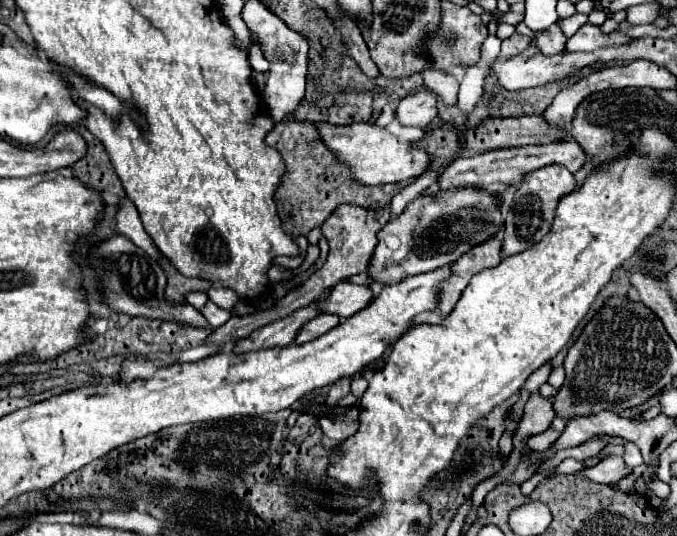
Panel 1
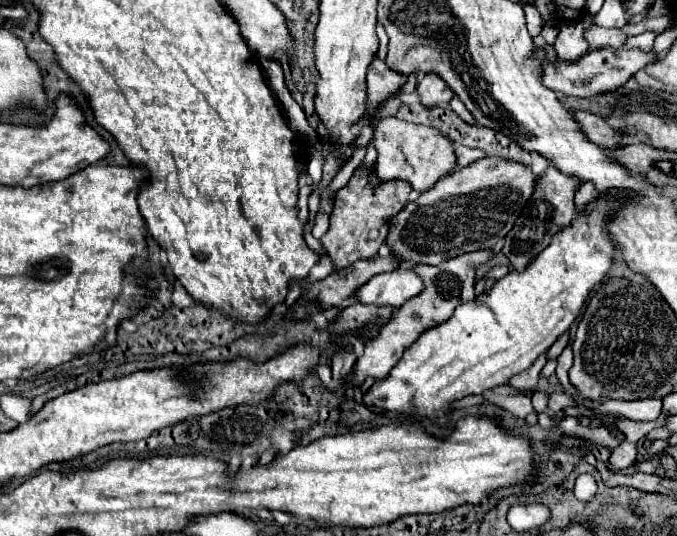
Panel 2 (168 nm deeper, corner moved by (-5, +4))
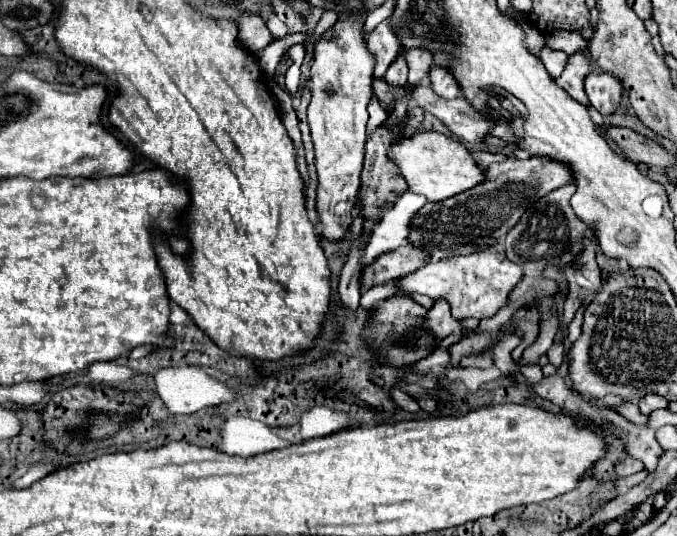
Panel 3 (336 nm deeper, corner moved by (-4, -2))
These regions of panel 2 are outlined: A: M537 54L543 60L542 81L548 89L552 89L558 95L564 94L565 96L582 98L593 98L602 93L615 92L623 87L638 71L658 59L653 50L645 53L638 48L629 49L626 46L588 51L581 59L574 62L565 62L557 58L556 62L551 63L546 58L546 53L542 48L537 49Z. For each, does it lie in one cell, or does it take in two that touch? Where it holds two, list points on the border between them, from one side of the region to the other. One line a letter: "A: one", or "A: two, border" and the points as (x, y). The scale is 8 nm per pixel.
A: one

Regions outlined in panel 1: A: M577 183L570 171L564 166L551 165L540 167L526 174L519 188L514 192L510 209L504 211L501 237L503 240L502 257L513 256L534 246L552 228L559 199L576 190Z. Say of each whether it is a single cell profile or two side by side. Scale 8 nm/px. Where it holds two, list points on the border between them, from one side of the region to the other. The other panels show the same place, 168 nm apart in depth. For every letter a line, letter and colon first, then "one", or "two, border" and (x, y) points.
A: one

